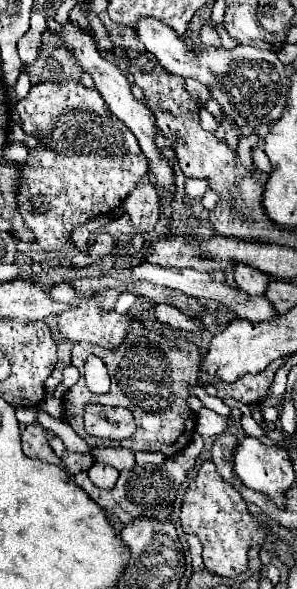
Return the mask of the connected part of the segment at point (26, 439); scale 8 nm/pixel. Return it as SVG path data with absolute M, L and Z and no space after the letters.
M21 424L21 440L23 440L23 452L29 458L47 460L51 464L65 468L63 462L51 450L51 446L47 442L47 430L41 424Z

